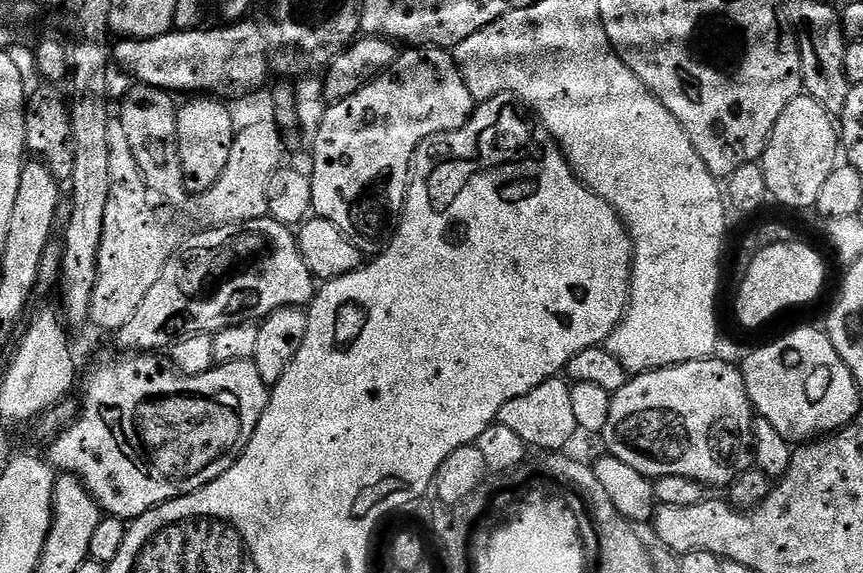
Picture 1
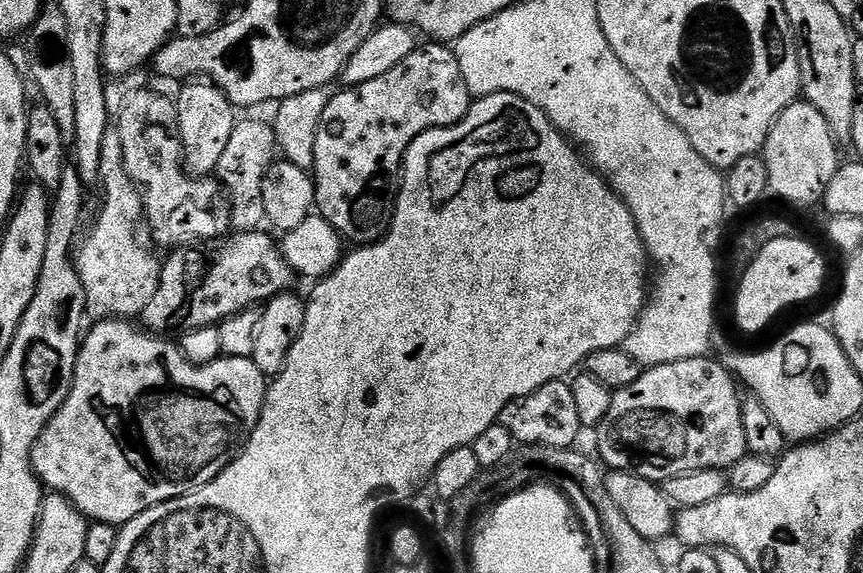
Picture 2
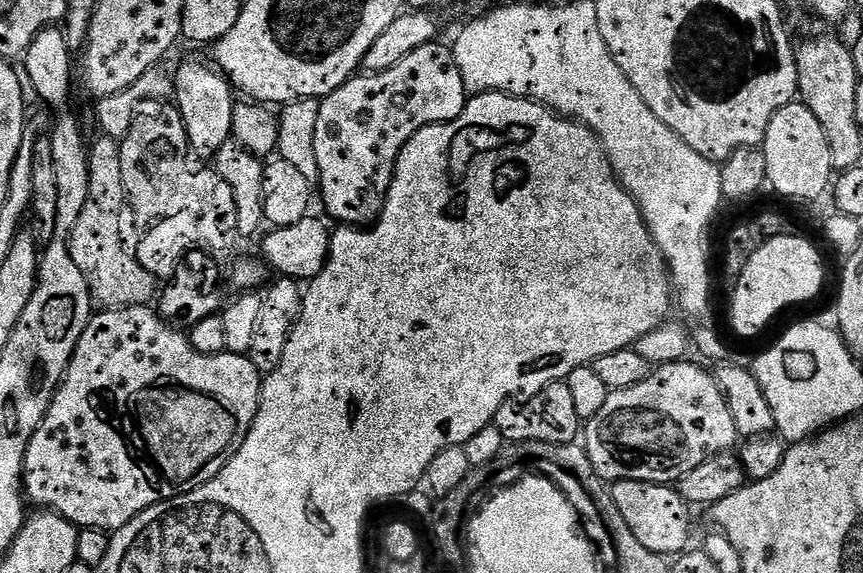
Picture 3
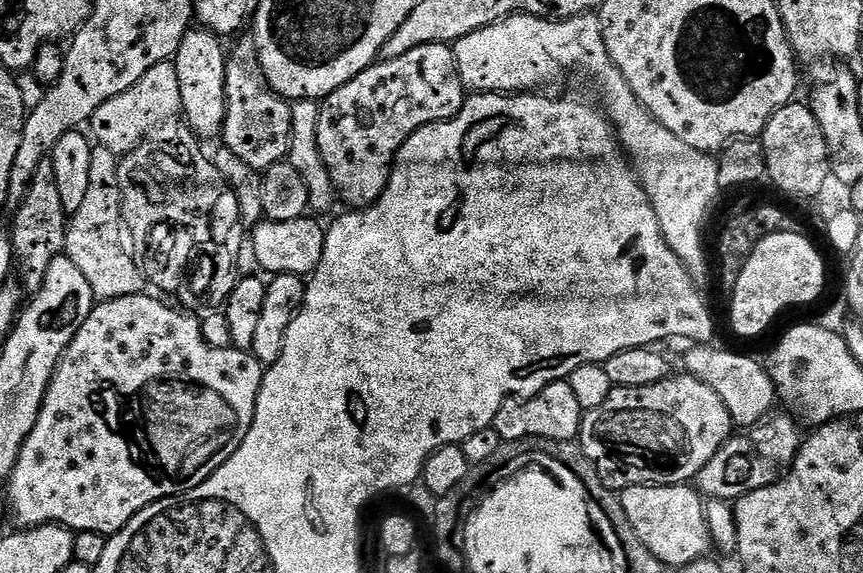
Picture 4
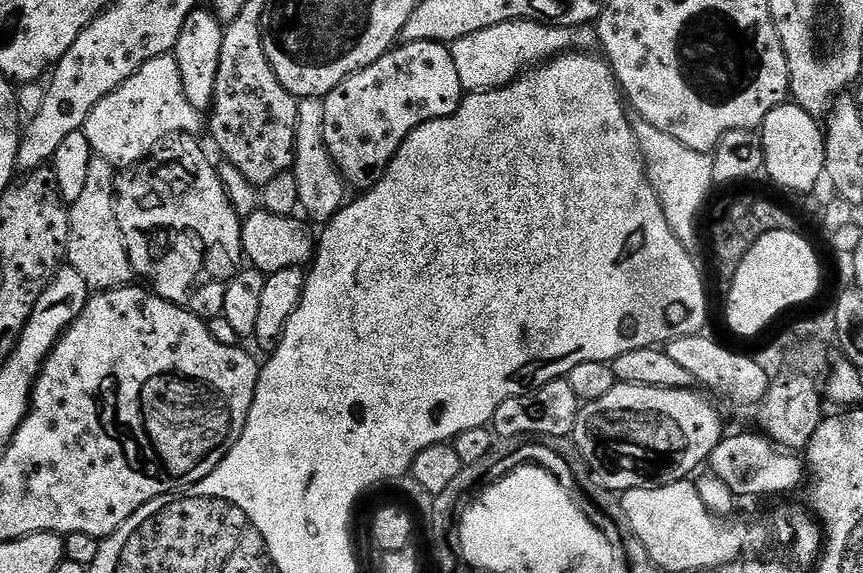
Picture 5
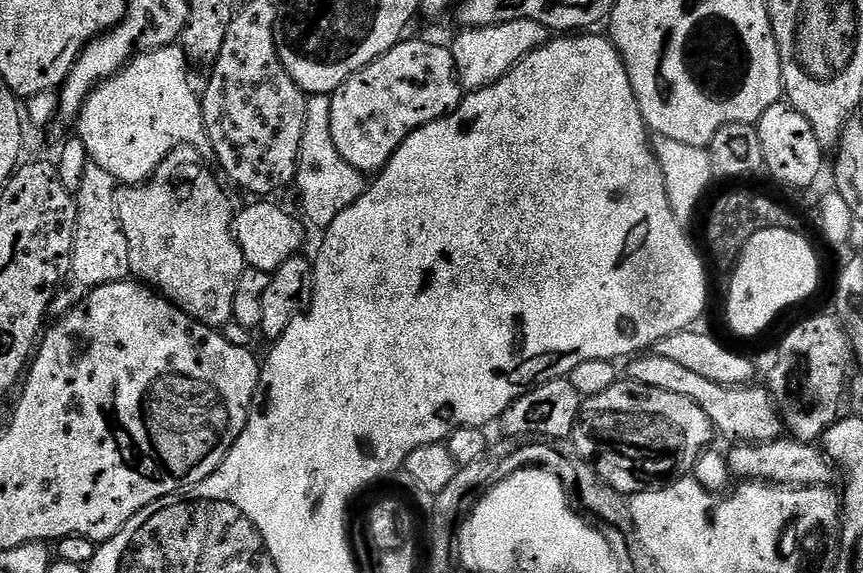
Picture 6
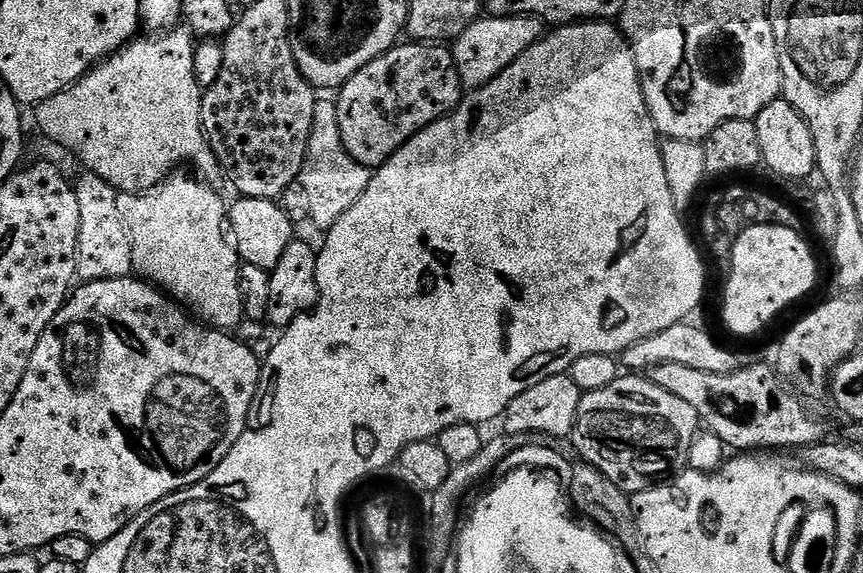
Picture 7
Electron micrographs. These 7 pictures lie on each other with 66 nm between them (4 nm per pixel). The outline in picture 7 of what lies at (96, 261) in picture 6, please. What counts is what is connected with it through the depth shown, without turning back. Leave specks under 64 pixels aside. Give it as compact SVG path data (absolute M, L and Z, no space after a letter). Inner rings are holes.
M81 171L78 180L80 198L80 251L78 276L81 281L117 280L132 276L132 243L126 226L118 214L118 193L110 182L98 178L98 174Z

